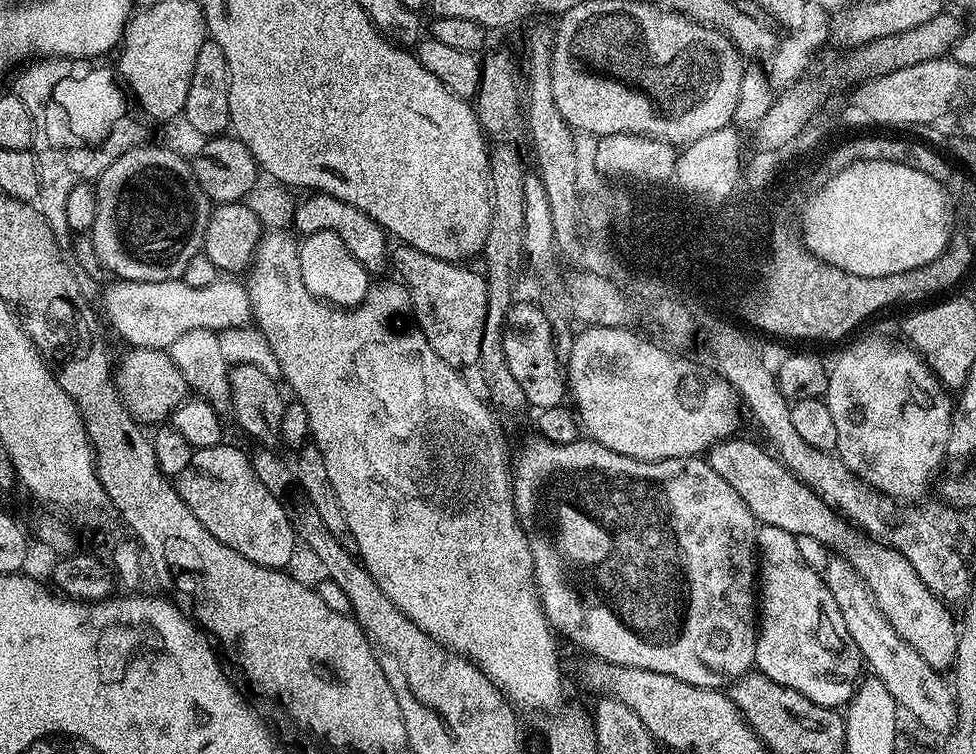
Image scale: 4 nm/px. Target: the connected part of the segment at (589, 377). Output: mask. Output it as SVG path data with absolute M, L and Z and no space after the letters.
M589 325L580 331L573 337L571 354L566 357L566 378L583 431L600 445L639 461L666 461L703 455L714 444L737 433L740 399L727 380L699 380L686 359L663 350L626 326Z

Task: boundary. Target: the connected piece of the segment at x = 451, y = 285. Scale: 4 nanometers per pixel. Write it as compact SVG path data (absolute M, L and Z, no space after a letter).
M396 246L390 252L390 264L396 267L399 279L408 289L411 311L416 311L415 323L420 333L430 342L434 354L442 358L450 367L457 370L475 369L480 363L482 350L482 334L486 322L486 298L488 297L488 281L483 275L471 272L468 266L451 260L439 260L430 254L422 254L422 250L407 246Z

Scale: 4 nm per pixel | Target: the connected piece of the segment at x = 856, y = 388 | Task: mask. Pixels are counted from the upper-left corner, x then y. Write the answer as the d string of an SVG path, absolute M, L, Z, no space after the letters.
M872 336L869 340L850 345L837 358L836 365L831 365L828 391L822 399L838 429L835 455L842 463L858 479L885 496L897 502L920 502L928 492L932 472L938 471L940 463L948 456L947 440L950 438L954 402L948 398L949 393L936 379L923 356L915 348L901 344L891 344Z

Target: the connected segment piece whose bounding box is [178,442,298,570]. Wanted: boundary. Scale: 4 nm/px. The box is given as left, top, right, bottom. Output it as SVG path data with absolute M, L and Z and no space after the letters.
M224 442L195 449L190 466L186 466L178 478L178 491L182 502L194 510L194 518L198 518L218 542L230 546L230 550L238 550L238 554L263 568L284 570L289 567L287 564L298 549L296 535L278 498L258 482L247 451L244 453Z

